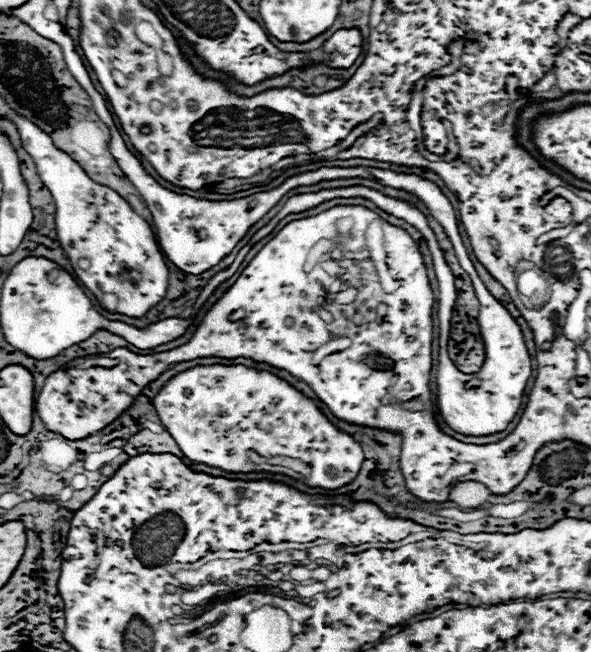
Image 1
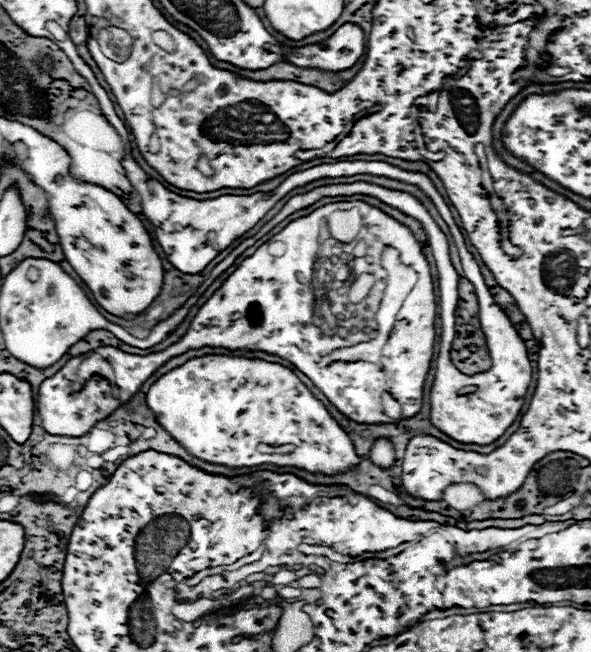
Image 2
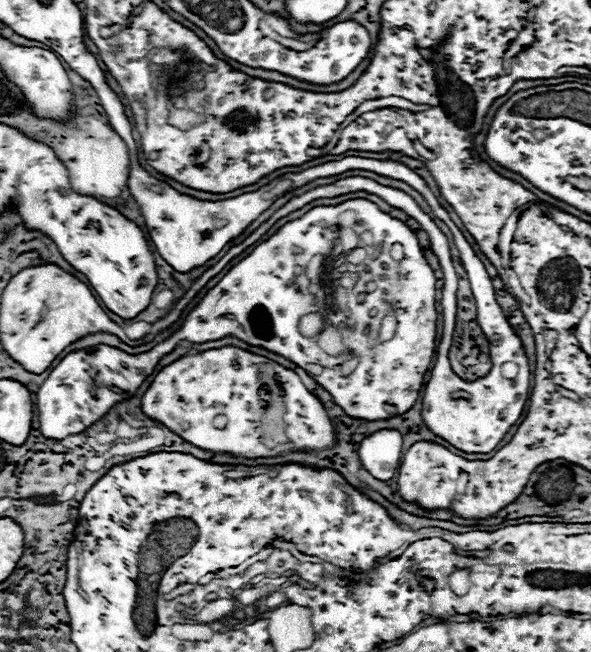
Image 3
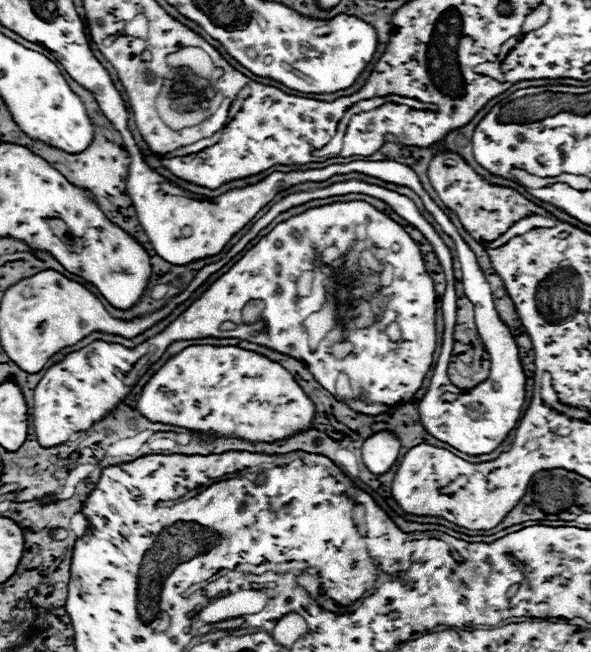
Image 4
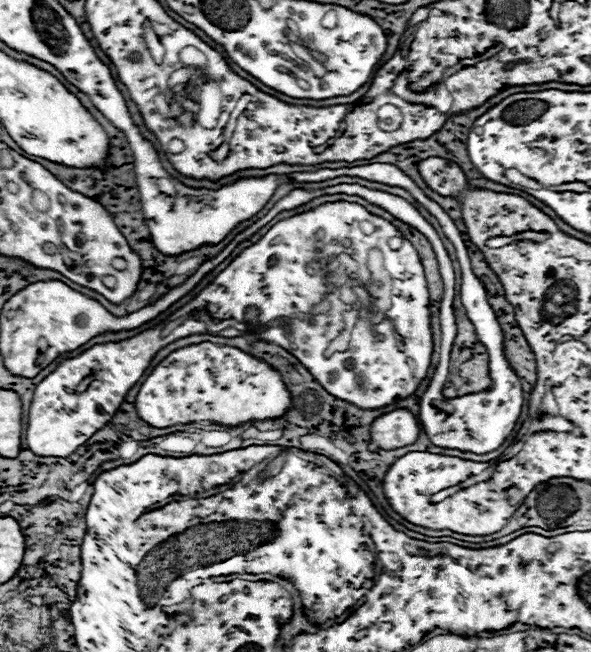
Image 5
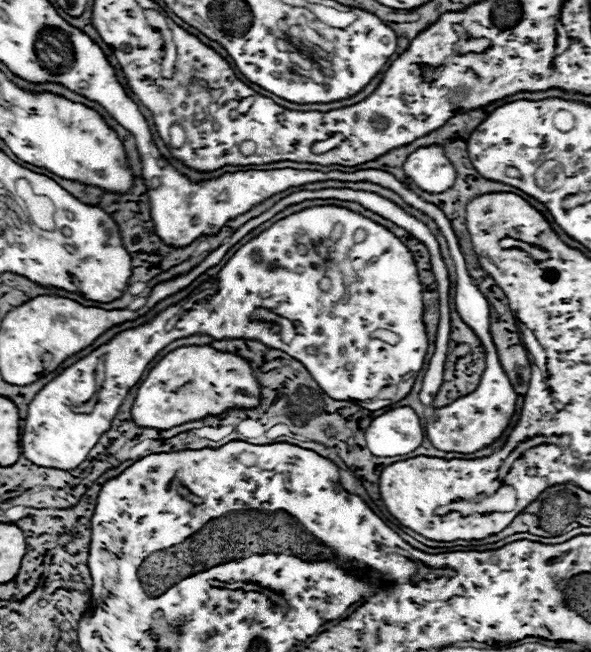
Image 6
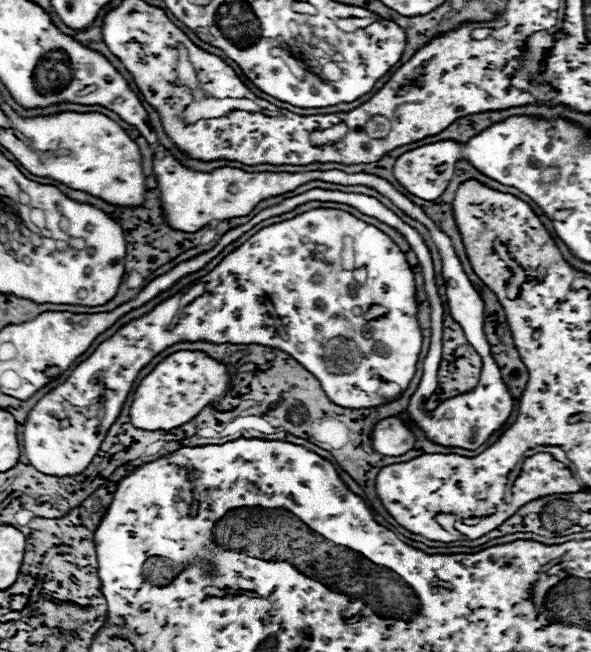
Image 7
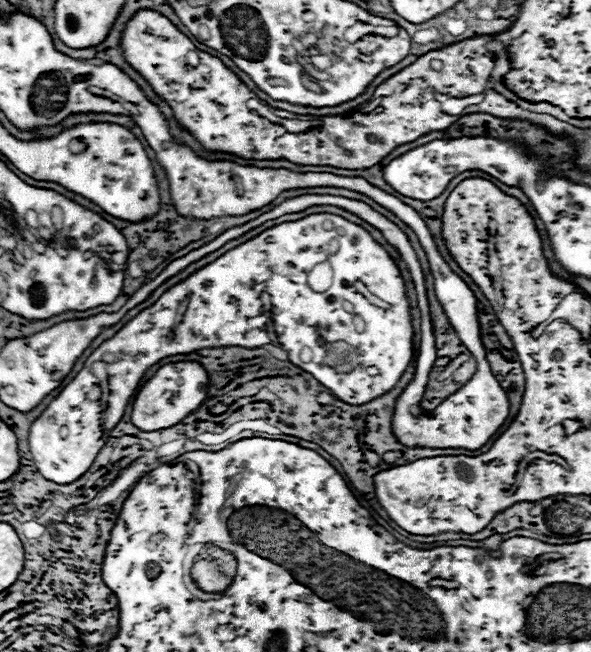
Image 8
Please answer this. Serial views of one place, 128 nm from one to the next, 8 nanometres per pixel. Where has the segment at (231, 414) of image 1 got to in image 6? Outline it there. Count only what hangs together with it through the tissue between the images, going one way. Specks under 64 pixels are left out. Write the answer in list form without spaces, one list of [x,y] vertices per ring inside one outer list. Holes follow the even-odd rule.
[[[184,346],[166,354],[140,384],[132,404],[132,420],[142,428],[170,430],[184,422],[222,414],[234,406],[252,408],[258,402],[260,386],[246,360],[218,352],[212,346]]]

